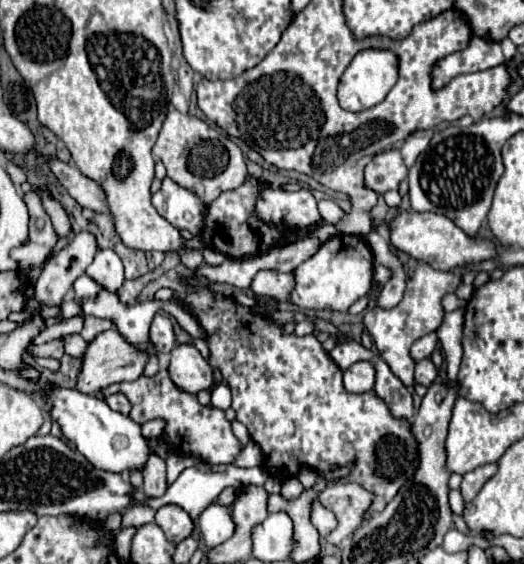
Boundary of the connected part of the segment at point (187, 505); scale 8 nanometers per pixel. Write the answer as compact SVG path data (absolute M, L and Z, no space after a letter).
M233 464L193 466L193 468L185 468L185 470L179 474L179 478L167 488L167 492L165 492L161 498L152 498L143 502L138 502L137 504L151 506L153 510L157 510L159 506L165 506L165 504L177 504L177 506L181 506L181 508L191 516L191 520L193 520L193 524L195 524L193 536L199 540L197 518L201 516L201 510L205 510L205 506L209 506L209 504L219 496L219 492L221 492L223 488L233 486L233 488L239 490L241 486L251 486L251 484L263 486L267 478L269 478L269 474L265 474L265 468L263 468L263 466L255 466L255 468L249 468L249 470L237 468L237 466L233 466Z

